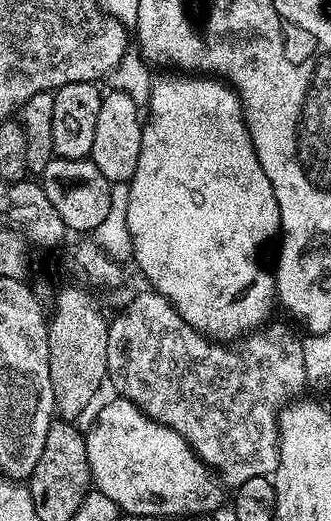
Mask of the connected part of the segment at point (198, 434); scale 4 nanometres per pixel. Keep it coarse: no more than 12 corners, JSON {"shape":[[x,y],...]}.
{"shape":[[166,297],[110,321],[109,385],[227,487],[278,466],[301,339],[237,343]]}

